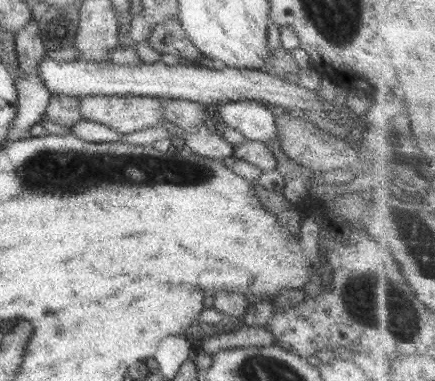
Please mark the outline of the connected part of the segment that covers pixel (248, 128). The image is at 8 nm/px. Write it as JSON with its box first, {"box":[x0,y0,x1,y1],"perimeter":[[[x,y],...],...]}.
{"box":[219,100,277,142],"perimeter":[[[253,100],[225,102],[219,105],[221,119],[227,126],[251,141],[265,142],[277,136],[275,117],[264,103]]]}

